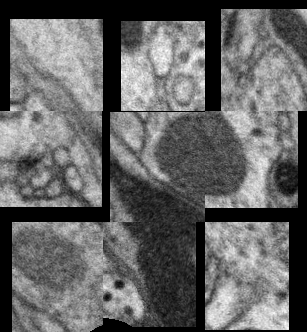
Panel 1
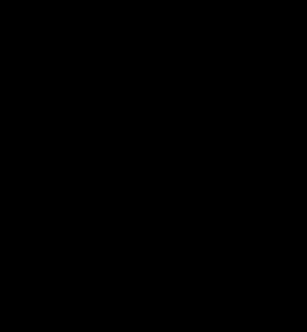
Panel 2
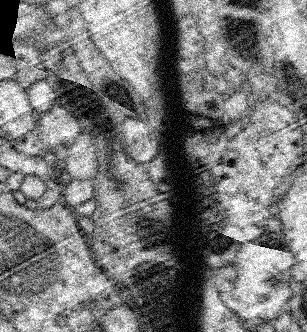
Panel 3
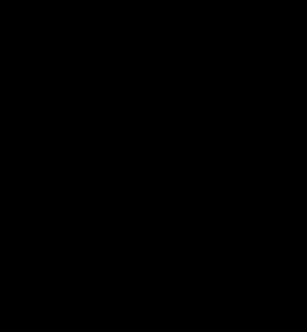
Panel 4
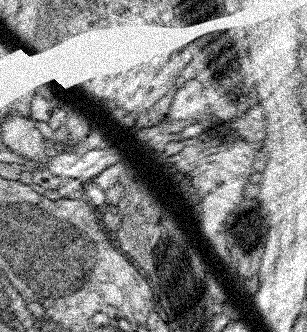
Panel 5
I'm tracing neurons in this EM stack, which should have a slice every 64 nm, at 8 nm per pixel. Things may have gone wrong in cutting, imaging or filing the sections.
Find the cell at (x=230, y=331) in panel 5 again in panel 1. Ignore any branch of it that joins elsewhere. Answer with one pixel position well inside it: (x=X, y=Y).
(x=231, y=298)

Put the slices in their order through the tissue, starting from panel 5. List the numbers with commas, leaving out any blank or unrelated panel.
5, 3, 1

